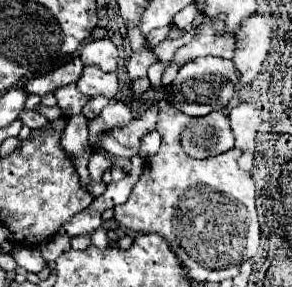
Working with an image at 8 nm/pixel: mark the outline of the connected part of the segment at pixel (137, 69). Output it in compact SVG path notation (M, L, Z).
M145 41L143 49L139 53L133 53L129 63L127 63L127 73L131 79L137 79L137 77L143 77L147 75L147 69L149 65L153 65L157 61L157 55L153 53L153 49L149 47L149 43Z

